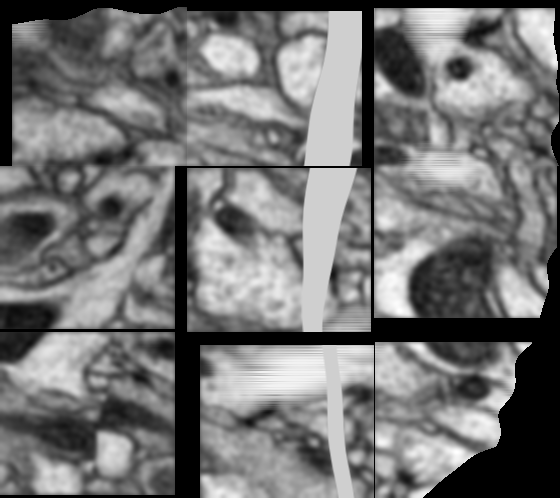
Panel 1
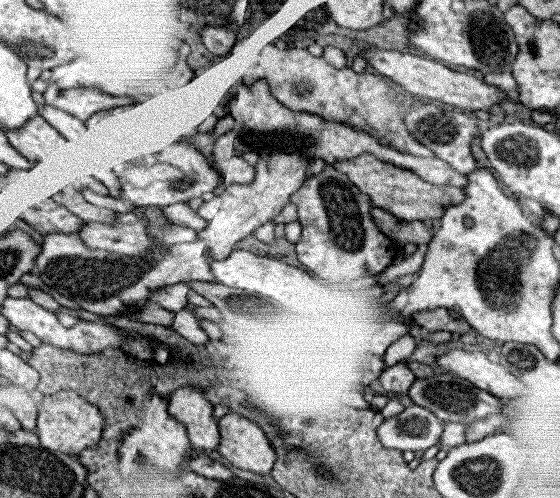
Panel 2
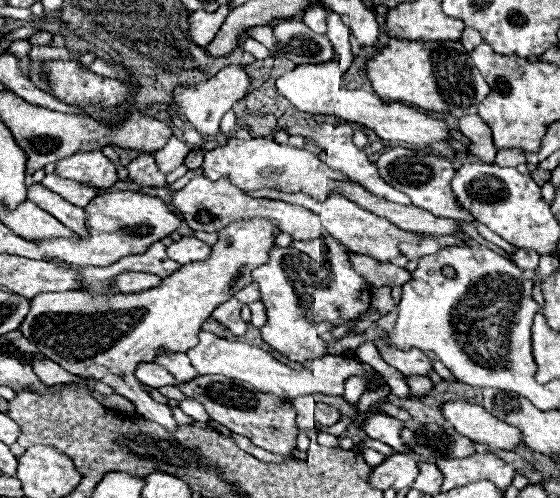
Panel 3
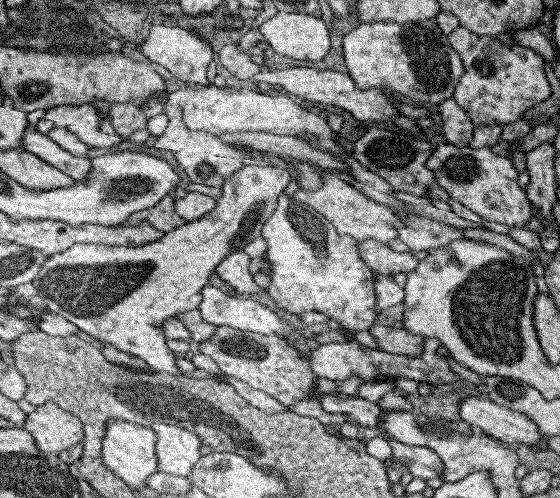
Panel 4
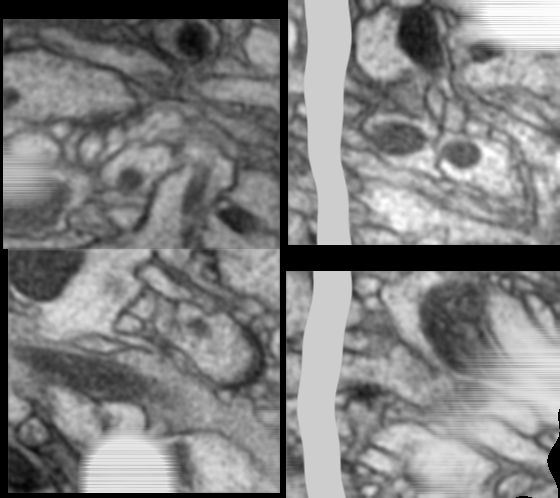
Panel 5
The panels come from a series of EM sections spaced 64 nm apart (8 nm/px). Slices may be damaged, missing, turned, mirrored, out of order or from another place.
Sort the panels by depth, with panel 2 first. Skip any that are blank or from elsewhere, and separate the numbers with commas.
2, 3, 4, 1, 5

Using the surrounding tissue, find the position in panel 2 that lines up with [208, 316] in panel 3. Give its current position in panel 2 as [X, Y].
[242, 238]

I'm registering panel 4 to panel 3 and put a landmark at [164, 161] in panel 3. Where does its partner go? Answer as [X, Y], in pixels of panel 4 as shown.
[147, 107]

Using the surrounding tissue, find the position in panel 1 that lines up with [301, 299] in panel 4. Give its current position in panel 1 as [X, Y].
[227, 301]

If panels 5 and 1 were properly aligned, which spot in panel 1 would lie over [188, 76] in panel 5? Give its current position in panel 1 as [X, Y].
[175, 116]

